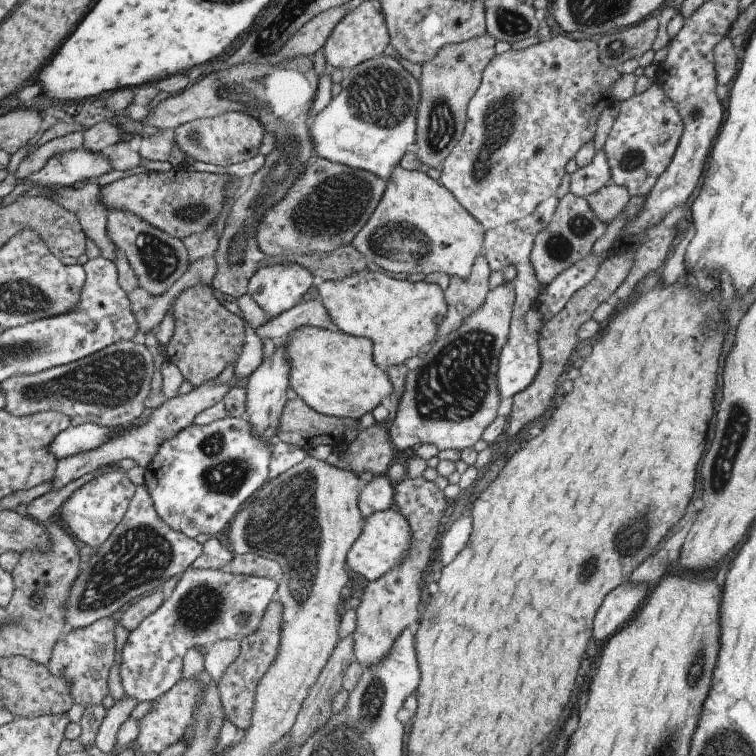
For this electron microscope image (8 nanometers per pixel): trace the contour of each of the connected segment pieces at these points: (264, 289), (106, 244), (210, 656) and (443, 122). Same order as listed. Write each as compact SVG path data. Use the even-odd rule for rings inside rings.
M300 264L262 265L250 278L247 294L270 316L295 307L314 286L314 274Z
M95 182L94 184L88 184L81 188L70 188L70 186L44 186L54 189L50 200L54 200L56 204L64 206L66 210L74 212L80 221L81 227L85 232L87 238L94 240L94 244L100 248L100 257L104 257L110 261L116 258L116 252L118 252L118 246L114 244L114 240L108 236L108 230L106 230L107 217L110 215L108 208L100 202L100 185Z
M232 639L215 642L204 651L206 671L217 683L224 676L226 668L236 660L240 649L241 641Z
M488 34L458 44L442 46L438 54L422 65L419 85L420 104L416 114L415 143L418 160L430 168L440 169L458 144L465 129L467 106L481 83L482 72L496 56L496 40Z

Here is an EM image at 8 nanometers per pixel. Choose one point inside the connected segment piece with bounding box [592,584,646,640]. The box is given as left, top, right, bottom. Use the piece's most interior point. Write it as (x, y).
(620, 604)

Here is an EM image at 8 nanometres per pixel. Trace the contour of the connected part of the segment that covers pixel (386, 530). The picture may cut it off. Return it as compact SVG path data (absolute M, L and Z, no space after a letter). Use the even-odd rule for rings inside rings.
M392 508L374 512L368 518L363 518L362 534L354 541L347 554L347 568L372 582L382 578L392 568L396 568L406 558L410 548L412 548L412 530L408 520Z

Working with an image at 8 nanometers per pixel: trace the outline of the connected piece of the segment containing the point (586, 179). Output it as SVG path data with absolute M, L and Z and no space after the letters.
M598 150L592 164L578 167L570 176L570 190L578 198L588 198L590 194L602 190L611 183L611 168L603 150Z

